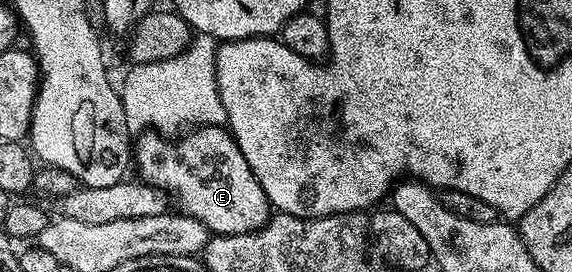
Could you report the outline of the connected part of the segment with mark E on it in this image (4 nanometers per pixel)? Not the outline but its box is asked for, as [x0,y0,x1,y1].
[132,124,270,236]

